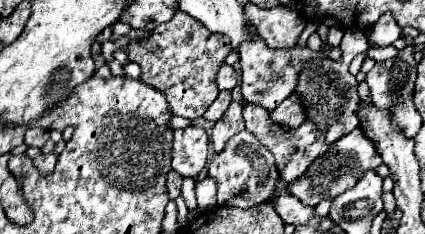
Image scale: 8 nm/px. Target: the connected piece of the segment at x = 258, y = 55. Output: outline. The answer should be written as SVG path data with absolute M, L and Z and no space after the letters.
M246 21L248 33L252 35L248 43L240 43L240 69L242 69L242 95L246 103L258 103L266 109L276 109L290 93L296 91L296 83L300 71L304 71L306 61L314 61L320 57L328 57L328 47L322 45L318 51L308 47L294 47L294 49L270 49L252 29L252 23Z

